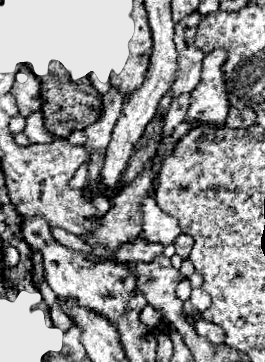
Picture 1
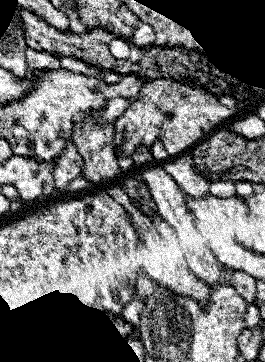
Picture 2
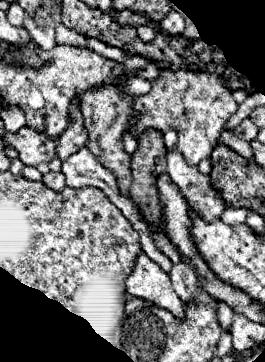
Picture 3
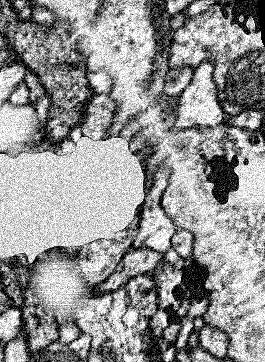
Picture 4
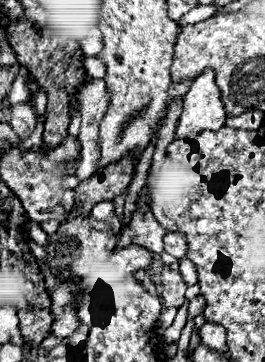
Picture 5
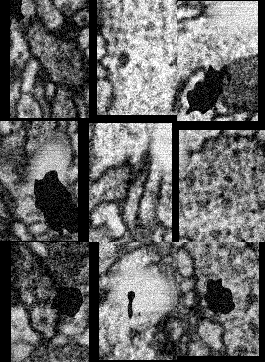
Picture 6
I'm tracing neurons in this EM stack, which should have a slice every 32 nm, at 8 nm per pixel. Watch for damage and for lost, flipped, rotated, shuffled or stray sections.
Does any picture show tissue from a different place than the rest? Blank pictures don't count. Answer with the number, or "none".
none

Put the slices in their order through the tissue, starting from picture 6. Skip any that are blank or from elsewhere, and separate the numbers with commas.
6, 5, 4, 3, 2, 1

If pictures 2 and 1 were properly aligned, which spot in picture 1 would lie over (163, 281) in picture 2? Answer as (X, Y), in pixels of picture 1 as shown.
(223, 104)

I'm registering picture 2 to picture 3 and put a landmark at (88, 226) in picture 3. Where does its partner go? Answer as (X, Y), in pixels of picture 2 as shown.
(82, 220)

